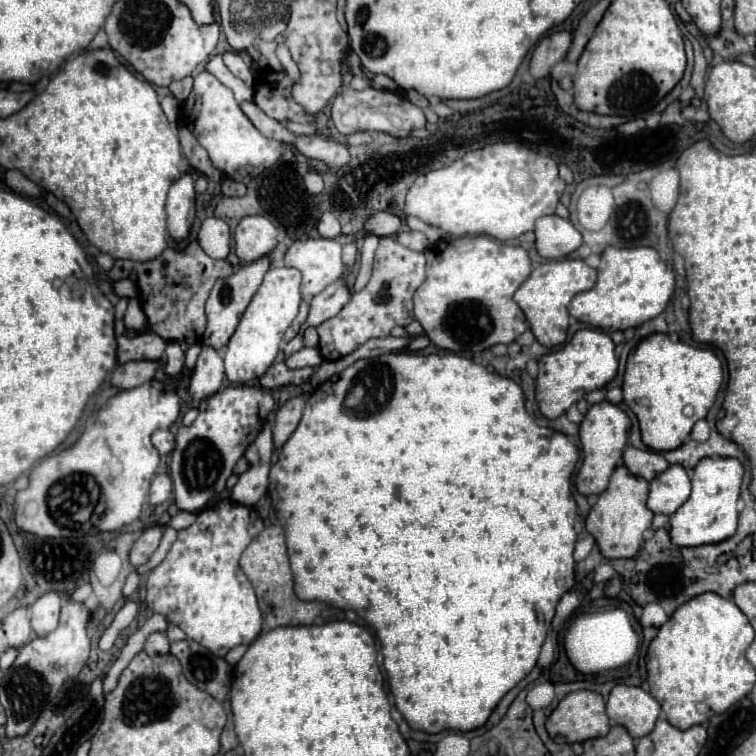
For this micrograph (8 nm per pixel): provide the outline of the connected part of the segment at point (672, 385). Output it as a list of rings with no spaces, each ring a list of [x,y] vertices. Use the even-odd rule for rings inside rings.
[[[664,333],[648,335],[628,357],[624,403],[636,413],[642,441],[654,451],[678,449],[698,419],[704,419],[722,385],[720,359],[710,349],[674,343]]]

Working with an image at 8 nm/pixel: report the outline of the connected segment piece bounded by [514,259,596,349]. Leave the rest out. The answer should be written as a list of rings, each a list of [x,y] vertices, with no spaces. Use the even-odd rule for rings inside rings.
[[[562,259],[542,263],[514,293],[514,301],[524,311],[530,331],[548,349],[562,345],[568,335],[568,303],[580,291],[588,291],[596,285],[596,269],[588,267],[582,259]]]

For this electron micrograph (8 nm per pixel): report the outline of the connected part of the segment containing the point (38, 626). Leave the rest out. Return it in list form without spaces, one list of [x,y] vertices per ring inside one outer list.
[[[48,591],[30,607],[32,629],[36,631],[36,635],[46,635],[56,629],[60,605],[62,605],[60,595],[56,591]]]

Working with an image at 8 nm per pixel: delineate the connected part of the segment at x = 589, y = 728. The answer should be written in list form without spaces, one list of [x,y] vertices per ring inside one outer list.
[[[596,691],[568,693],[546,721],[546,731],[556,743],[576,743],[602,737],[608,729],[604,699]]]

